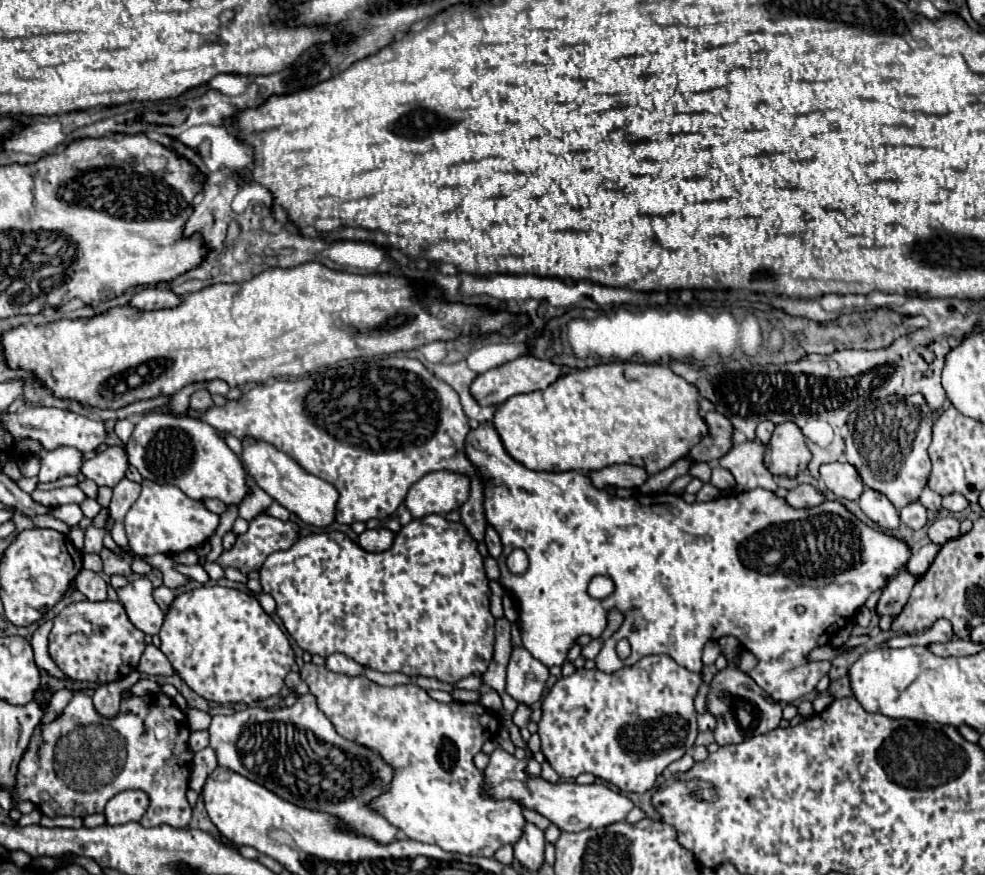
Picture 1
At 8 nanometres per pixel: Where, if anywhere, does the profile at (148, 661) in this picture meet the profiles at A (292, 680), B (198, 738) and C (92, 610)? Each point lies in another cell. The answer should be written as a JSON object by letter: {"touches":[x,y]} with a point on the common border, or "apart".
{"A":"apart","B":"apart","C":{"touches":[140,657]}}

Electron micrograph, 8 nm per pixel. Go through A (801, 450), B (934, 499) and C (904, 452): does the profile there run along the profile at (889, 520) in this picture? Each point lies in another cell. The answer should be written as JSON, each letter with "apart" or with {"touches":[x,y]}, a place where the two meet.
{"A":"apart","B":"apart","C":{"touches":[884,495]}}

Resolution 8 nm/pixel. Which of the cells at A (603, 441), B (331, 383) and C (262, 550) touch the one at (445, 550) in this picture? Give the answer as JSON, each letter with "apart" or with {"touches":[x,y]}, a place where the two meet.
{"A":"apart","B":{"touches":[468,532]},"C":{"touches":[277,551]}}

